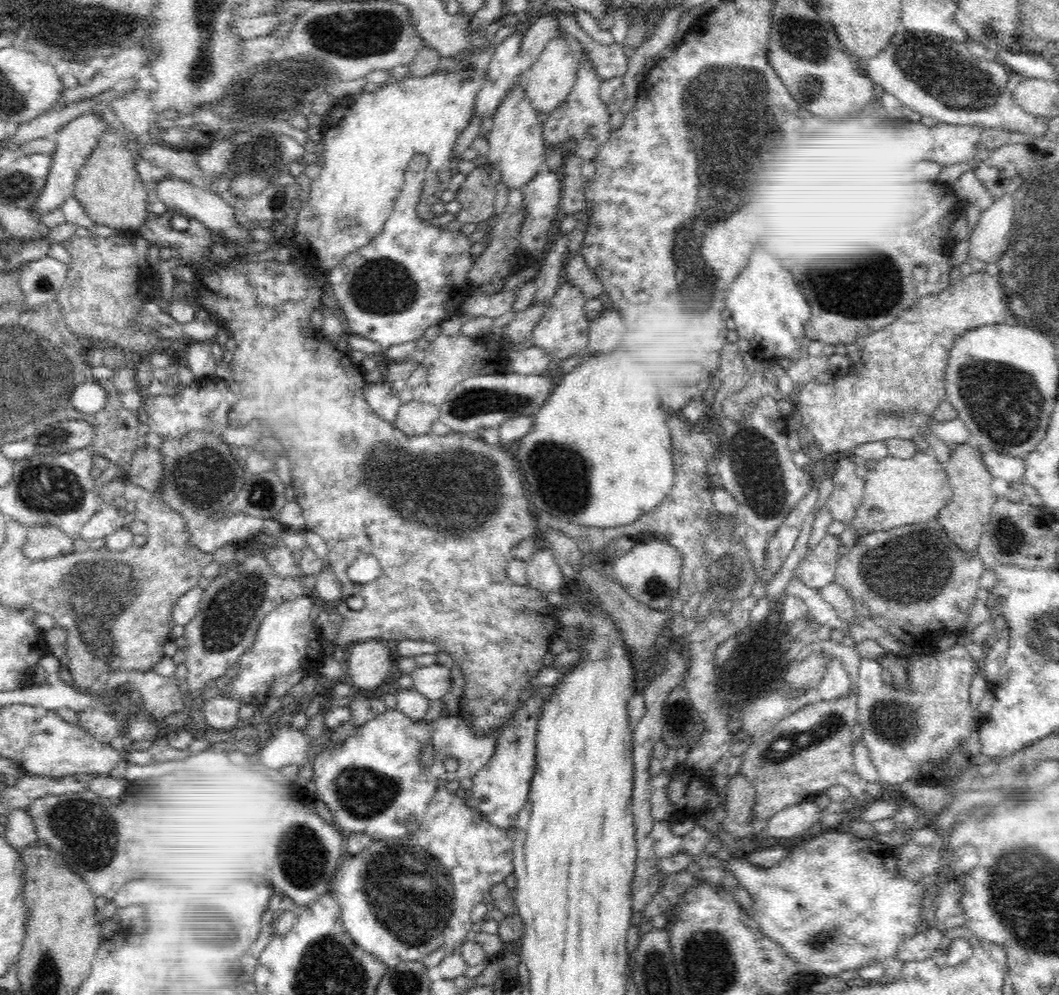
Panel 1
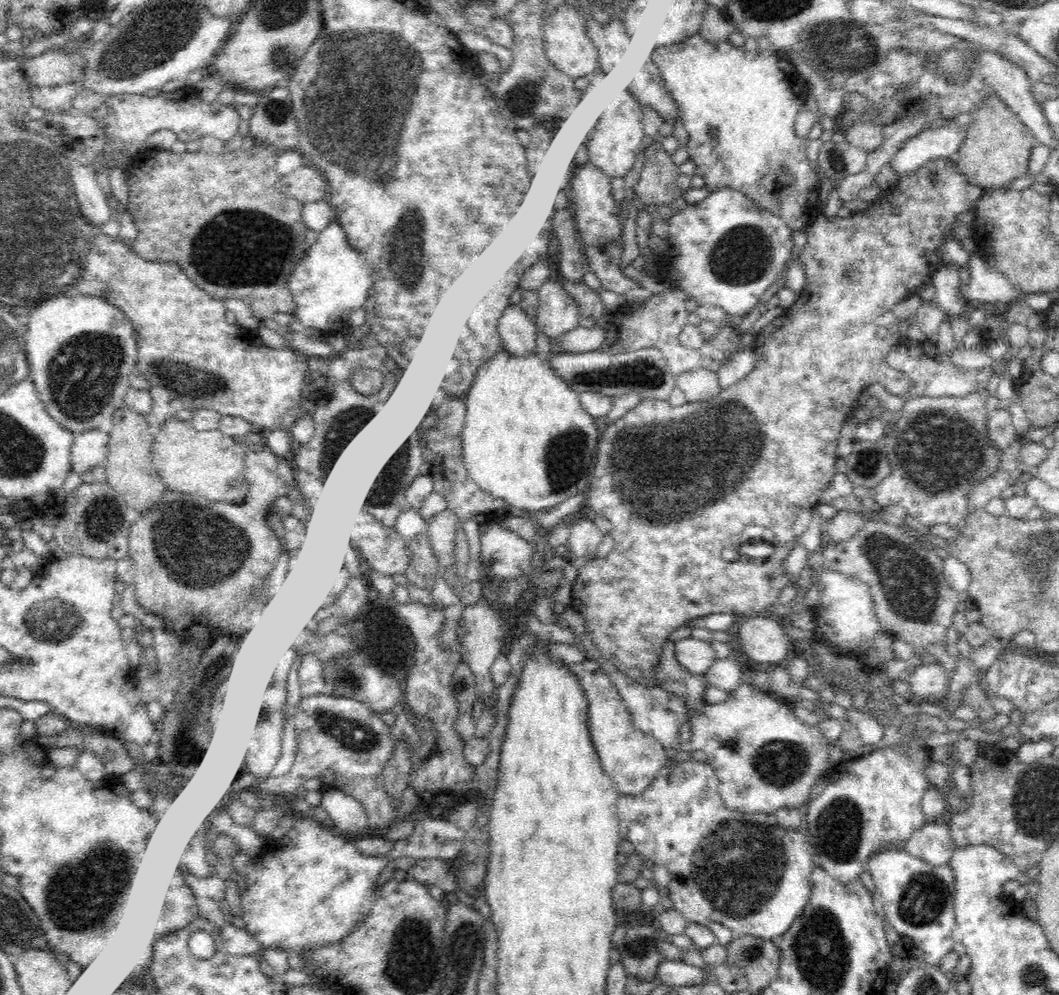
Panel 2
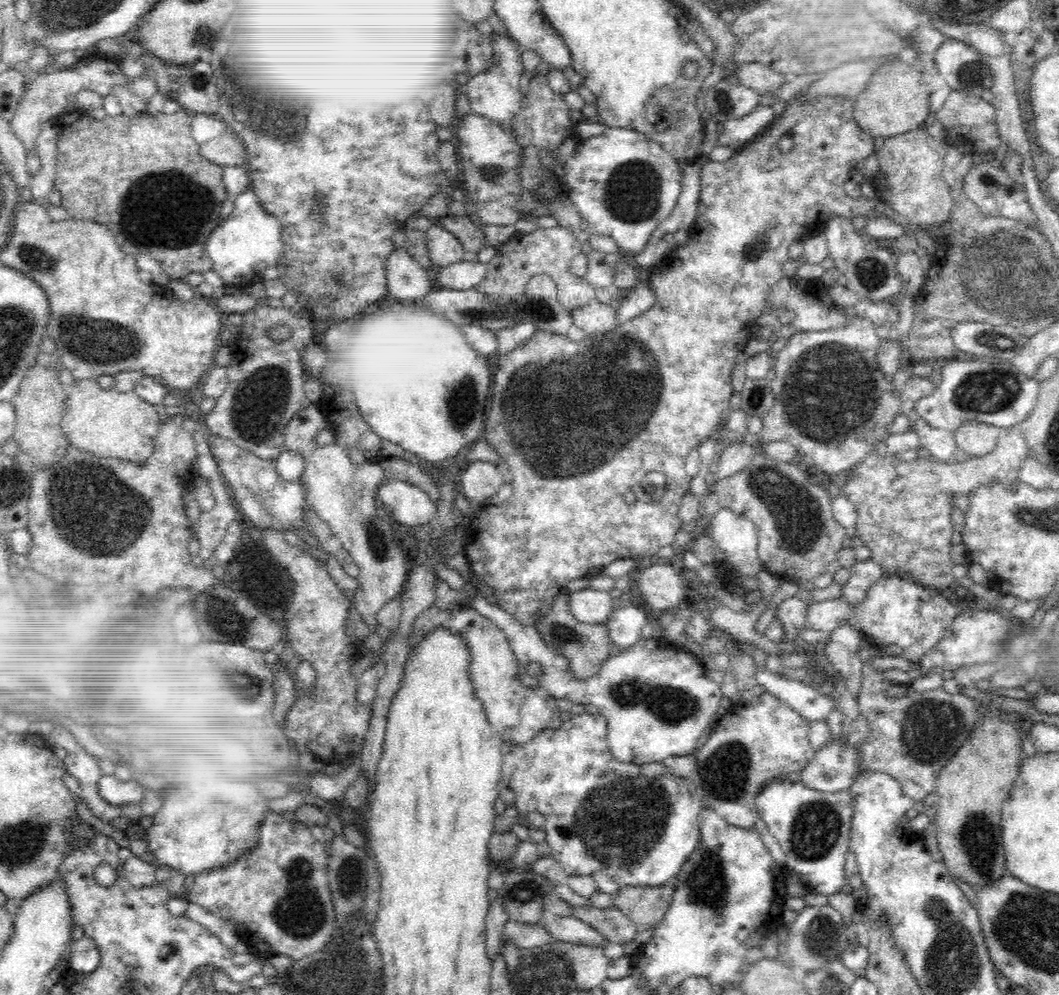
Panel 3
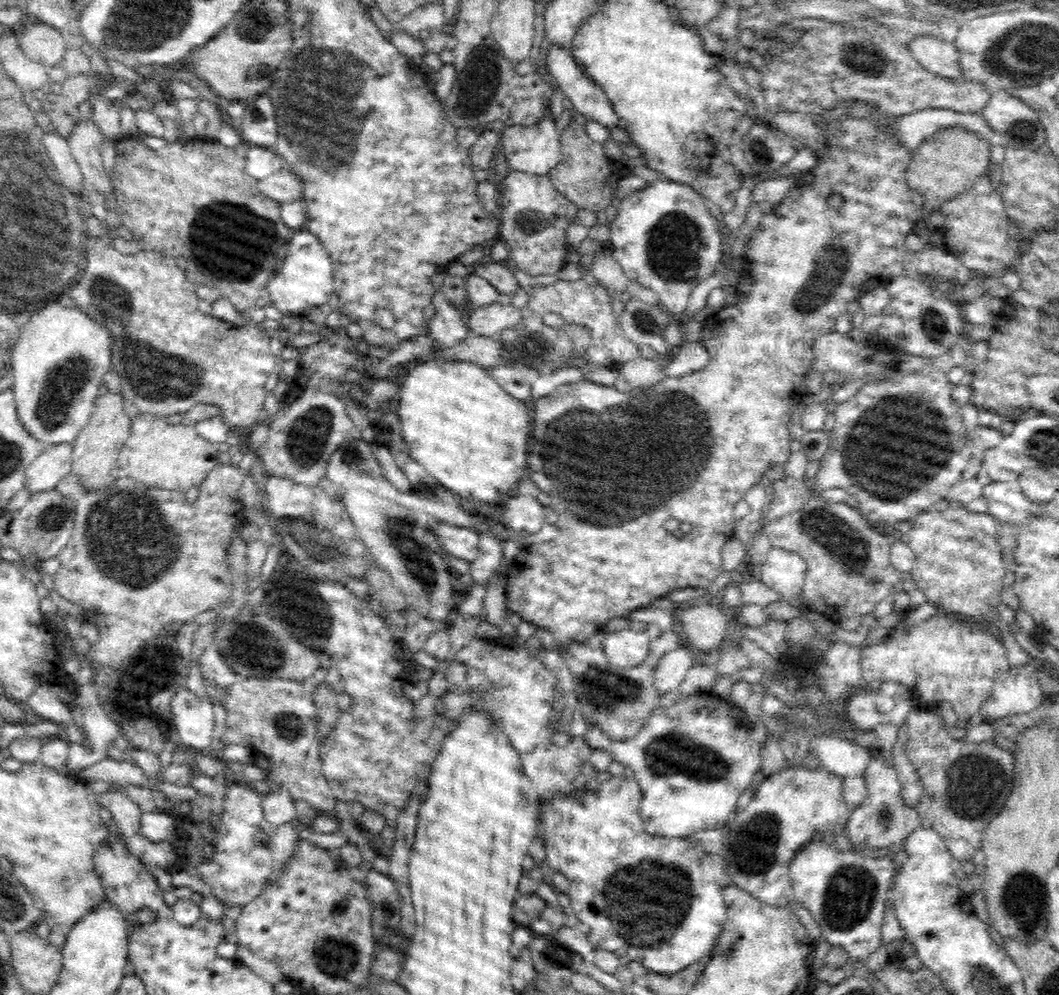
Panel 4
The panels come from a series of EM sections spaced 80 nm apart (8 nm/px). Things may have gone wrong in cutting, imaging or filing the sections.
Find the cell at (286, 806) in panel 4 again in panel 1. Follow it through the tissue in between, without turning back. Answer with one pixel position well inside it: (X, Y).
(790, 823)

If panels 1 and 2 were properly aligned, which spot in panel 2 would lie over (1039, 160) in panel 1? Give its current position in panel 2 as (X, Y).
(46, 134)

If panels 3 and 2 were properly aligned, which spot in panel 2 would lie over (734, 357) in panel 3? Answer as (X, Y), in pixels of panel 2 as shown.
(844, 421)

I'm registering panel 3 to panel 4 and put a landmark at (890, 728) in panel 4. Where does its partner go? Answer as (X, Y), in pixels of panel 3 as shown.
(843, 676)

